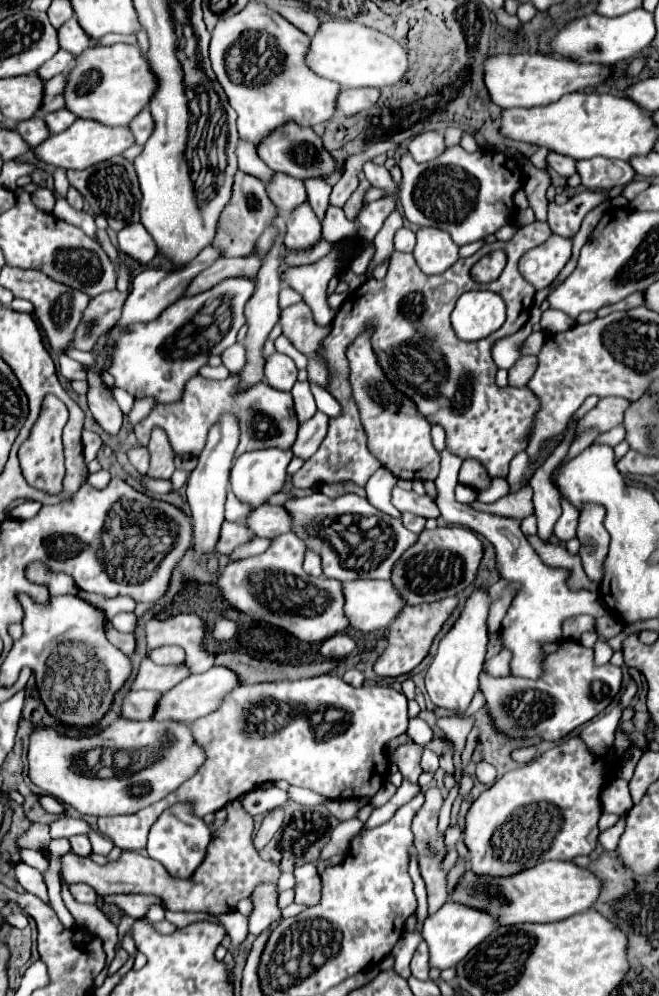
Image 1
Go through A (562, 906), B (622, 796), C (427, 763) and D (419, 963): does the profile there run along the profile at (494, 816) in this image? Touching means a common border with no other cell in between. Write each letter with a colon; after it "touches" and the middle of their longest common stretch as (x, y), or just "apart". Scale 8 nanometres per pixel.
A: touches (518, 872)
B: touches (601, 791)
C: apart
D: apart

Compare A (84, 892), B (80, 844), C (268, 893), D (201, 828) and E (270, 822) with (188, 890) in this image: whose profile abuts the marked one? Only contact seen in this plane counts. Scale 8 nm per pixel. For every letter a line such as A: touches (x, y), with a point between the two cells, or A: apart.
A: touches (87, 884)
B: touches (78, 854)
C: touches (260, 884)
D: touches (176, 876)
E: touches (252, 840)

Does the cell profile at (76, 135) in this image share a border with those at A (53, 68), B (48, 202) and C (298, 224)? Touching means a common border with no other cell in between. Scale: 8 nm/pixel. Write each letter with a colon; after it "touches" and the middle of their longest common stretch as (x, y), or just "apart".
A: apart
B: apart
C: apart

